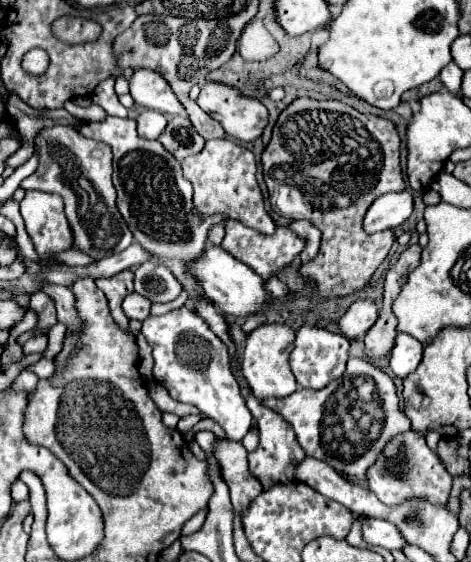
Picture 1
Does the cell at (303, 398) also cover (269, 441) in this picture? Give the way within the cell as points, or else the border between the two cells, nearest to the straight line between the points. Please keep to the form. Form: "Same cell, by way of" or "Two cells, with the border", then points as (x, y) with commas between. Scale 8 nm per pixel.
Two cells, with the border (262, 400), (266, 407), (277, 411), (292, 425), (293, 430), (296, 432), (297, 442), (302, 446), (307, 456)

